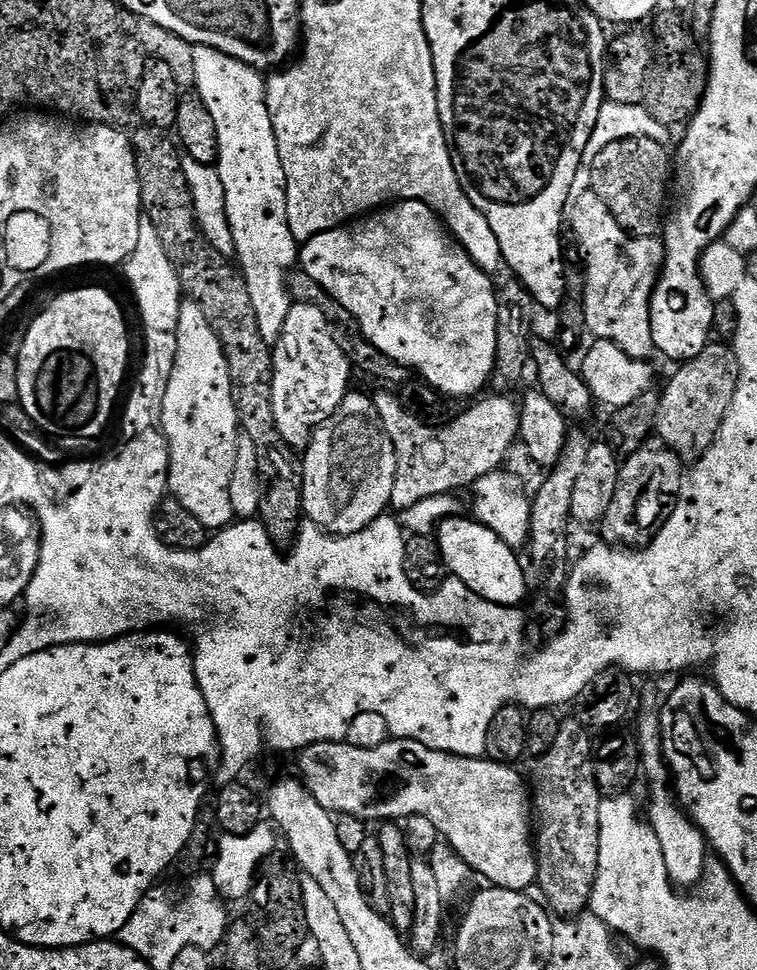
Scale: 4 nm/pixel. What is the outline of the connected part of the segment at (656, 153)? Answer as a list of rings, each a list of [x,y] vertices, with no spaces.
[[[624,134],[618,142],[610,142],[610,146],[606,146],[606,150],[602,150],[602,154],[598,154],[598,158],[590,162],[591,191],[596,192],[602,202],[606,202],[606,210],[614,214],[618,226],[622,226],[633,238],[656,238],[661,235],[662,225],[666,220],[664,203],[668,200],[668,188],[670,192],[670,181],[674,176],[674,160],[670,152],[668,156],[668,150],[665,145],[654,142],[654,138],[646,138],[642,134]]]

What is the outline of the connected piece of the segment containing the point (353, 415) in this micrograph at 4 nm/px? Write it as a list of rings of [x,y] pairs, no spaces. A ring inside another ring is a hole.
[[[349,391],[342,398],[338,410],[330,414],[326,423],[312,433],[312,440],[303,453],[302,483],[304,485],[304,511],[307,519],[333,536],[349,536],[368,528],[370,522],[389,511],[394,494],[394,480],[398,474],[398,458],[394,442],[382,426],[382,418],[369,393]]]

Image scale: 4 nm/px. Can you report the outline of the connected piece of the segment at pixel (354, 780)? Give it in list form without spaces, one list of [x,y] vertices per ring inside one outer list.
[[[390,738],[382,746],[359,748],[346,742],[327,740],[299,753],[299,779],[318,798],[327,812],[353,816],[365,822],[400,822],[412,815],[425,815],[437,827],[449,848],[463,858],[473,873],[488,879],[489,885],[511,892],[524,892],[536,884],[534,820],[530,815],[530,792],[515,767],[487,758],[454,756],[427,748],[422,742]]]

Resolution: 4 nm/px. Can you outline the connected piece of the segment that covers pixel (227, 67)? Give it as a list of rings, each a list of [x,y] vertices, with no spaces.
[[[194,47],[195,95],[206,102],[218,126],[218,168],[183,155],[183,174],[191,187],[193,208],[200,231],[212,248],[227,257],[235,256],[242,275],[248,282],[250,303],[258,318],[258,330],[269,346],[275,345],[283,335],[286,318],[294,303],[288,287],[288,275],[298,264],[298,242],[290,234],[290,222],[286,214],[286,178],[282,170],[282,158],[278,158],[278,142],[274,138],[274,126],[268,113],[266,80],[257,69],[222,54],[217,48]]]

